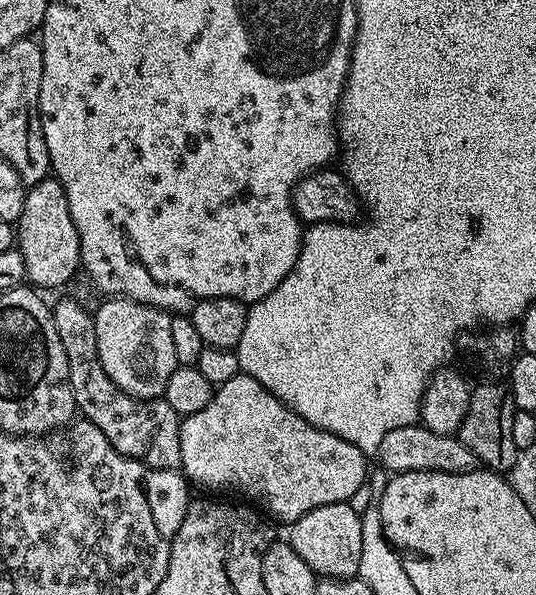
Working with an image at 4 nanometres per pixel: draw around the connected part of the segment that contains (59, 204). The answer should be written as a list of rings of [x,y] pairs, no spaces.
[[[56,177],[43,178],[38,184],[27,187],[24,207],[18,219],[16,242],[26,264],[27,281],[33,287],[41,291],[52,290],[55,286],[66,285],[76,270],[78,274],[81,269],[80,233],[78,228],[74,228],[66,192]]]

